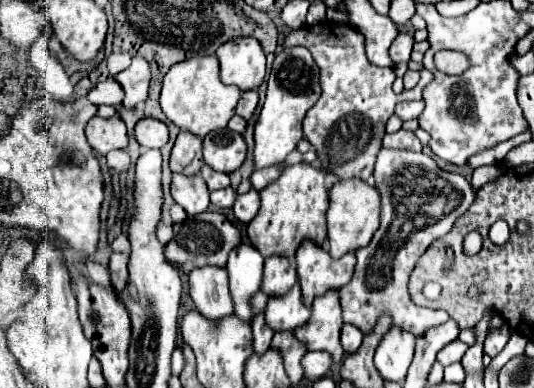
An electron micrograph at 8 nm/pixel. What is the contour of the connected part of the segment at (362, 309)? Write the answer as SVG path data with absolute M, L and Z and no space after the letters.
M382 148L378 152L374 178L376 188L382 194L382 220L372 242L356 250L358 264L354 278L340 290L344 322L354 324L368 334L374 330L378 318L388 314L392 318L392 326L412 332L414 336L422 336L426 330L444 324L448 314L444 310L416 306L406 290L408 276L416 260L422 256L422 244L430 244L448 234L454 222L474 202L476 190L464 176L440 170L436 162L422 152Z

